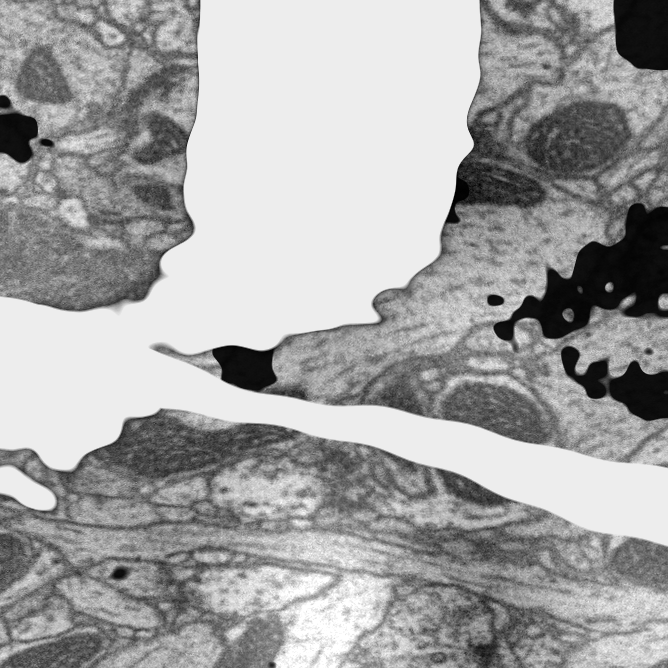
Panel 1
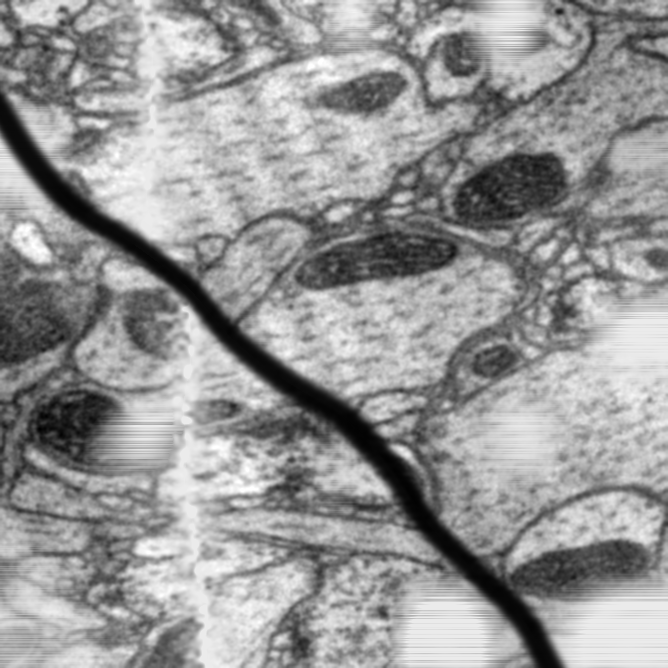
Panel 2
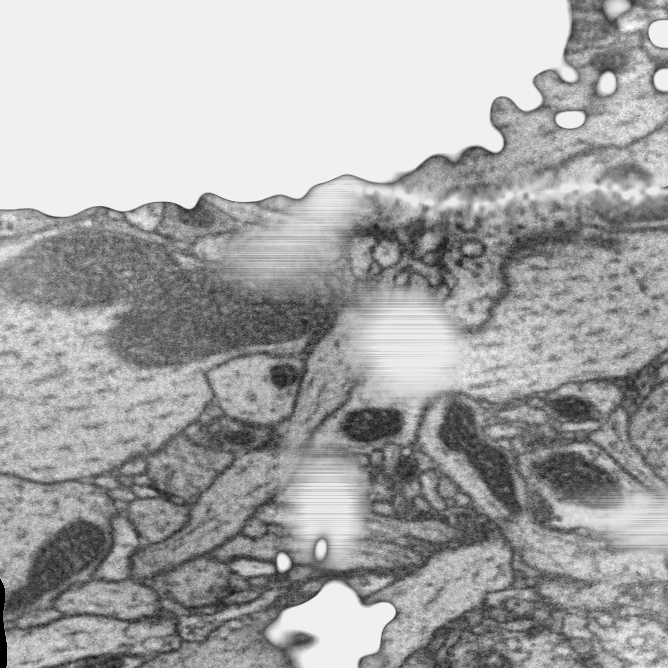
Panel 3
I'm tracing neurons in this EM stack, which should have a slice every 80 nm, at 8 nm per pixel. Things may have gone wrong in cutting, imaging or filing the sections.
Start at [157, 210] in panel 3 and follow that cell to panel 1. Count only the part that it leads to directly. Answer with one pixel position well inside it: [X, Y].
[71, 211]

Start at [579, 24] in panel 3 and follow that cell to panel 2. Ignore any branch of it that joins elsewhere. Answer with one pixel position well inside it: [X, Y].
[454, 70]

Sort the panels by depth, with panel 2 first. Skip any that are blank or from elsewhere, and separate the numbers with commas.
2, 1, 3

